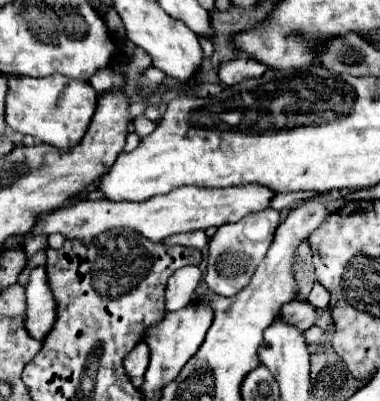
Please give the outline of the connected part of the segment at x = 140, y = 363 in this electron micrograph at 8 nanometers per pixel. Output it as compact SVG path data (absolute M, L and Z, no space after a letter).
M141 342L141 346L135 346L135 350L131 350L125 360L125 370L127 374L133 378L133 376L143 376L147 366L149 366L149 346L145 342Z

